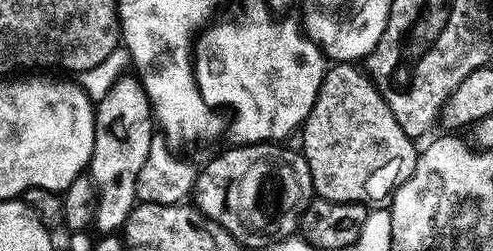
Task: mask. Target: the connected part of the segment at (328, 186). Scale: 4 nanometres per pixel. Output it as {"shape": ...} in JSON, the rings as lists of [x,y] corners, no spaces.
{"shape":[[[334,62],[327,67],[316,102],[306,115],[306,121],[302,123],[301,136],[302,156],[306,159],[307,170],[310,171],[313,195],[332,202],[373,206],[377,200],[385,201],[403,179],[404,169],[411,159],[411,137],[395,123],[394,116],[388,110],[374,81],[361,67],[350,62]]]}

